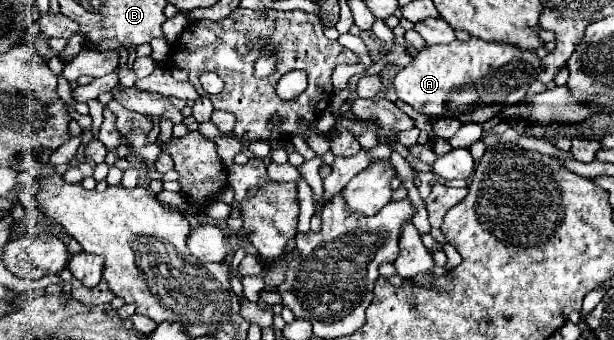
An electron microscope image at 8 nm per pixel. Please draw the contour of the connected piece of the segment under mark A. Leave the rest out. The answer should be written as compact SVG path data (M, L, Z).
M471 36L467 42L455 40L447 46L425 46L413 56L413 62L405 66L393 80L395 92L399 100L407 102L421 114L457 114L457 120L467 124L483 124L487 120L497 118L497 112L503 110L505 106L519 104L523 96L527 94L527 88L535 82L537 72L539 72L539 58L535 52L521 52L515 46L503 44L503 42L487 42L481 38Z

